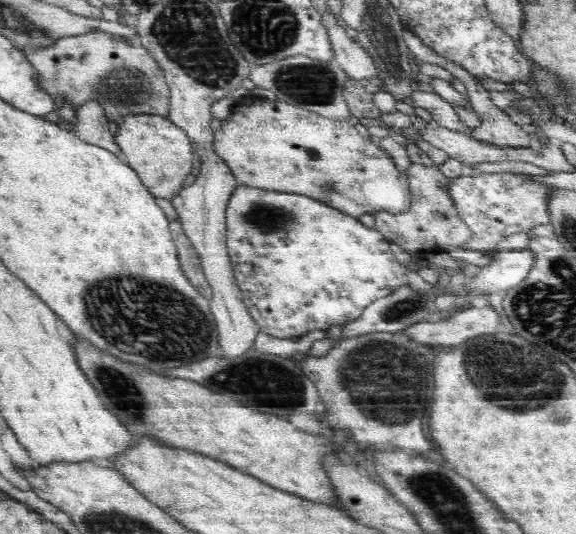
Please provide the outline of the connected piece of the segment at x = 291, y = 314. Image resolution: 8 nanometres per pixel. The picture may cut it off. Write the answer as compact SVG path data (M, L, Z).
M237 186L226 207L226 246L228 256L232 265L236 284L243 294L244 305L249 310L251 317L255 320L259 331L278 337L279 339L290 339L291 337L303 336L314 329L327 330L333 325L344 325L361 317L363 310L373 304L376 300L390 296L399 287L405 284L406 268L399 264L391 252L391 247L384 235L374 227L370 228L361 223L357 218L351 217L336 210L335 208L321 203L313 198L301 194L271 191L249 187Z

